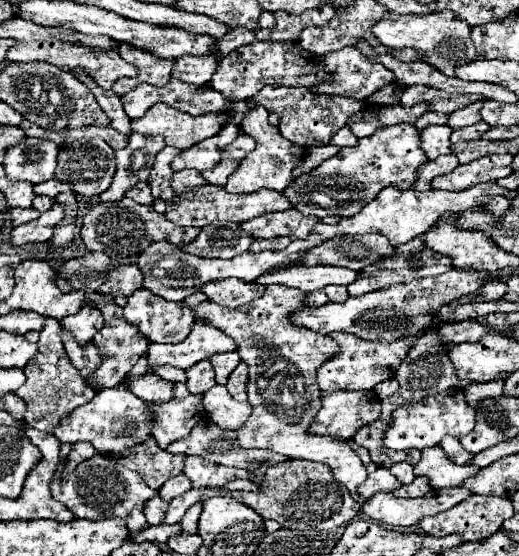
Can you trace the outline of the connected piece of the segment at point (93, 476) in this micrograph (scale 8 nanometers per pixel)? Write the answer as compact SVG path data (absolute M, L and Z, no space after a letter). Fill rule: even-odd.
M95 454L93 458L81 462L65 484L57 476L53 476L51 494L57 502L65 504L75 514L75 518L105 520L105 518L117 516L127 524L129 532L135 534L145 528L147 520L143 514L143 508L147 500L151 500L151 496L155 496L157 492L151 490L137 472L125 468L115 458L105 454Z

